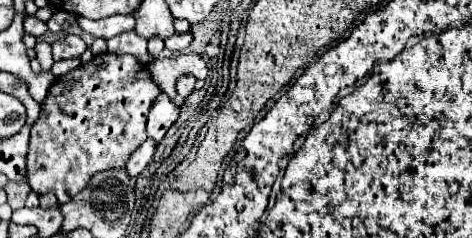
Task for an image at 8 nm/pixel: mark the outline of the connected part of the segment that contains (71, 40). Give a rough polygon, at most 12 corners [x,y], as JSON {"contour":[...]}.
{"contour":[[78,35],[52,45],[54,61],[80,57],[88,47]]}

